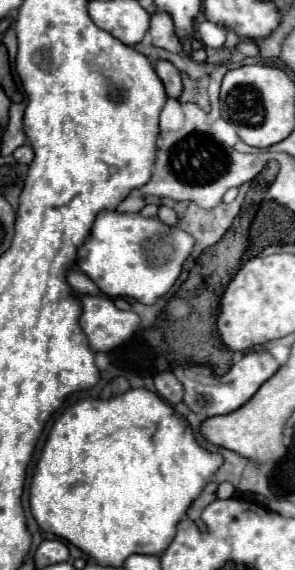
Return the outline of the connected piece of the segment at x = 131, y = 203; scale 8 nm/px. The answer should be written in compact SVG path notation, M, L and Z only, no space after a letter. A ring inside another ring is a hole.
M128 195L128 197L118 205L116 211L120 211L120 213L136 213L136 211L140 211L144 205L146 205L146 199L144 199L144 197L132 197L132 195Z

